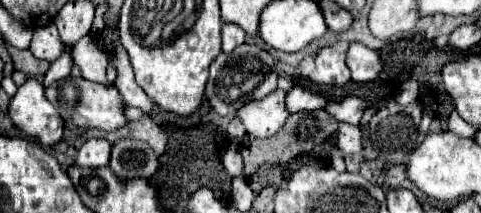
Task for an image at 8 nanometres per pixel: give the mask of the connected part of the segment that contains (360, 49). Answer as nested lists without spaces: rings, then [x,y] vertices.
[[[353,42],[349,44],[347,66],[351,68],[351,76],[355,82],[369,82],[375,80],[381,72],[381,56],[365,44]]]

